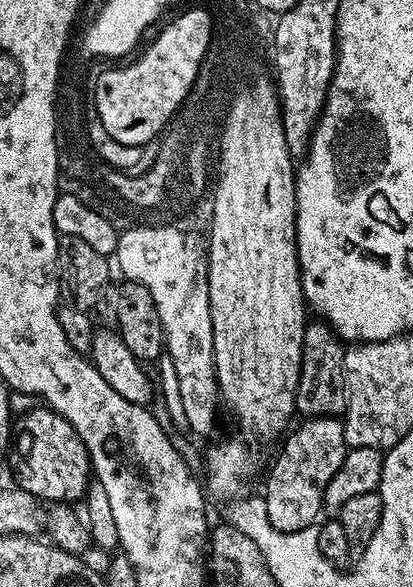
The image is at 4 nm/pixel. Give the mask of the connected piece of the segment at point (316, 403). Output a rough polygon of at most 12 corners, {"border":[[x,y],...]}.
{"border":[[327,323],[302,337],[301,416],[348,408],[342,340]]}

